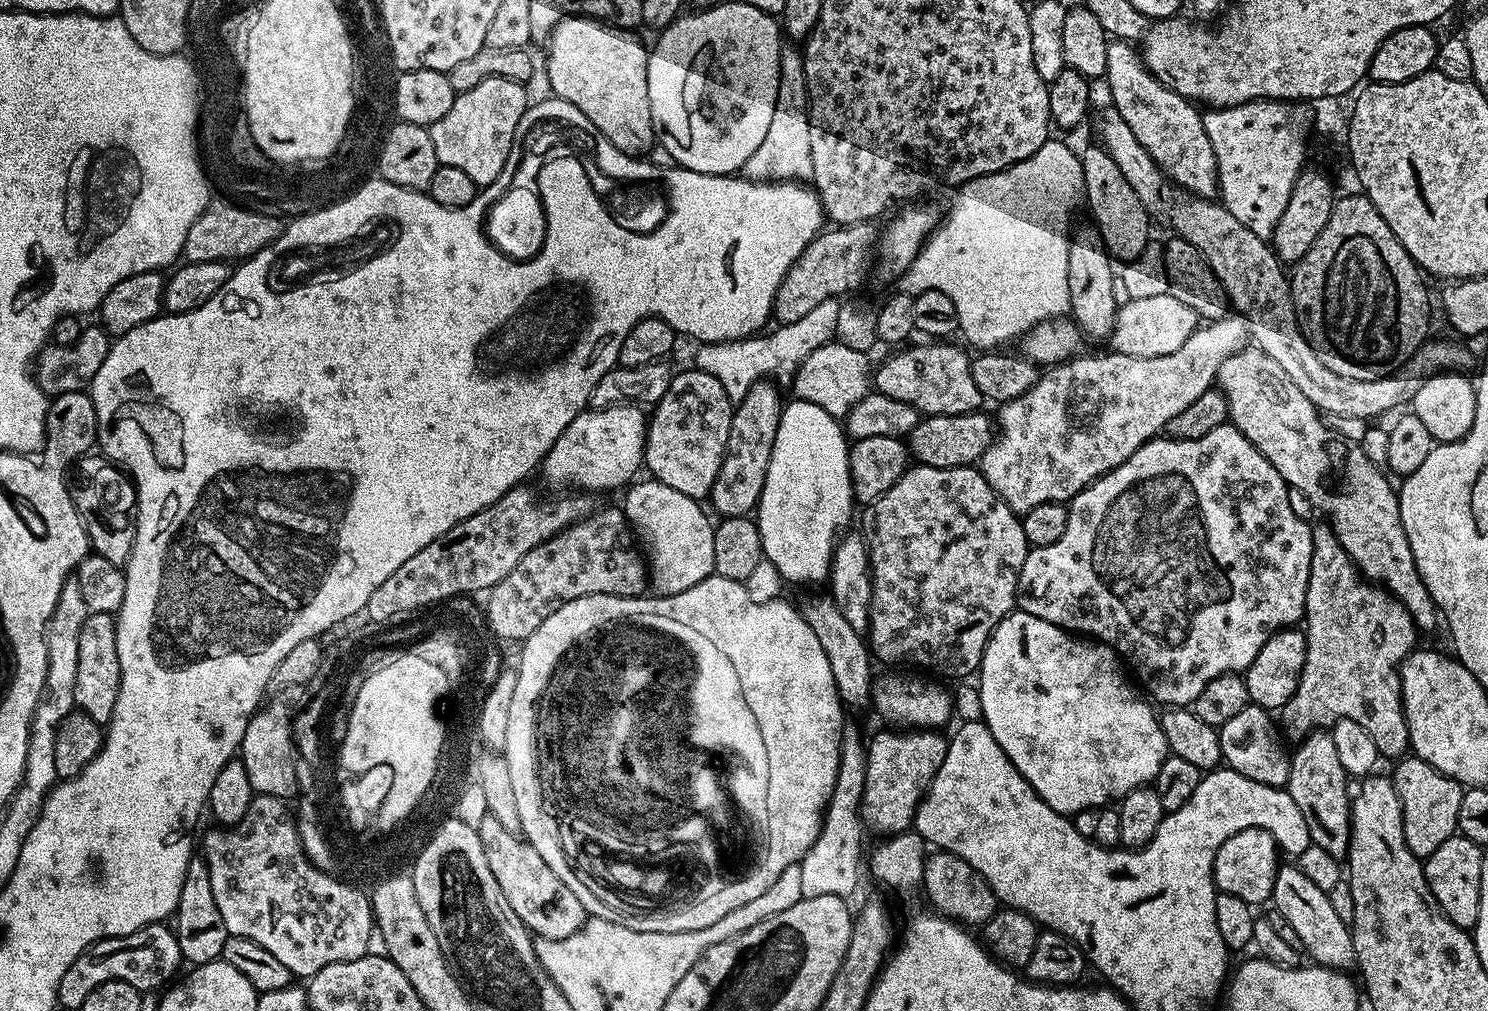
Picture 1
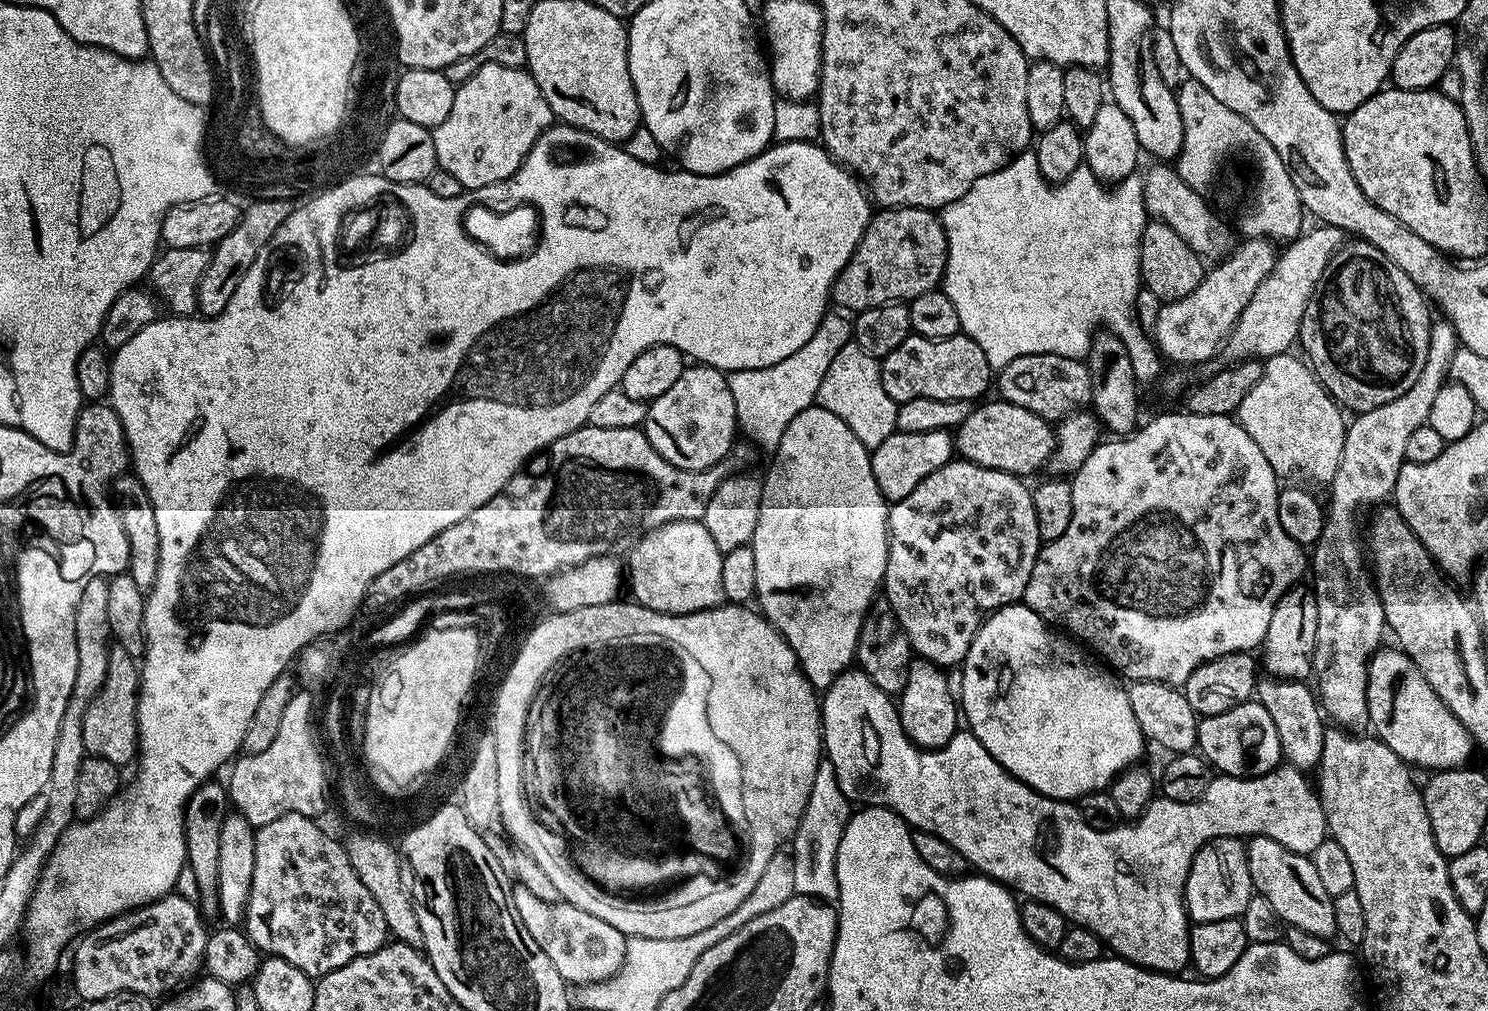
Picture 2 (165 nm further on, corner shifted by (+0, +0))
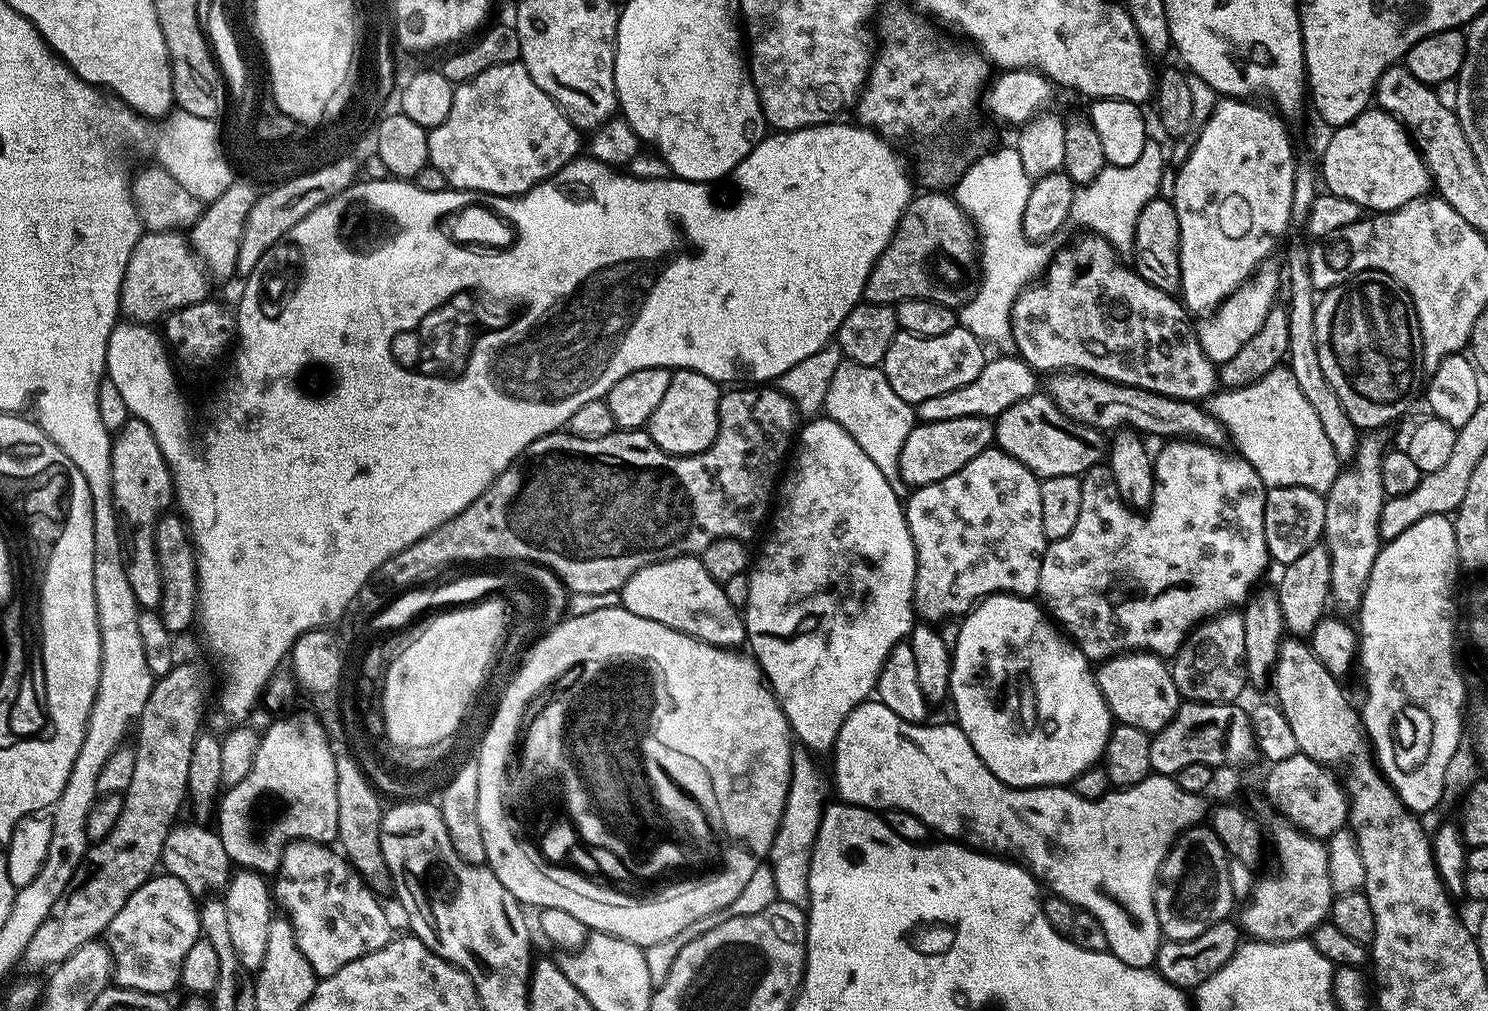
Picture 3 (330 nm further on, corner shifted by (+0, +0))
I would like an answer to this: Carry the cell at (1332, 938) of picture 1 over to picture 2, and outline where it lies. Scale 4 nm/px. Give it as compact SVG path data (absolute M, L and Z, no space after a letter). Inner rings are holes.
M1253 836L1247 841L1246 847L1253 889L1269 902L1279 921L1289 927L1331 939L1337 928L1333 900L1323 889L1318 870L1314 869L1311 859L1282 846L1269 836Z

